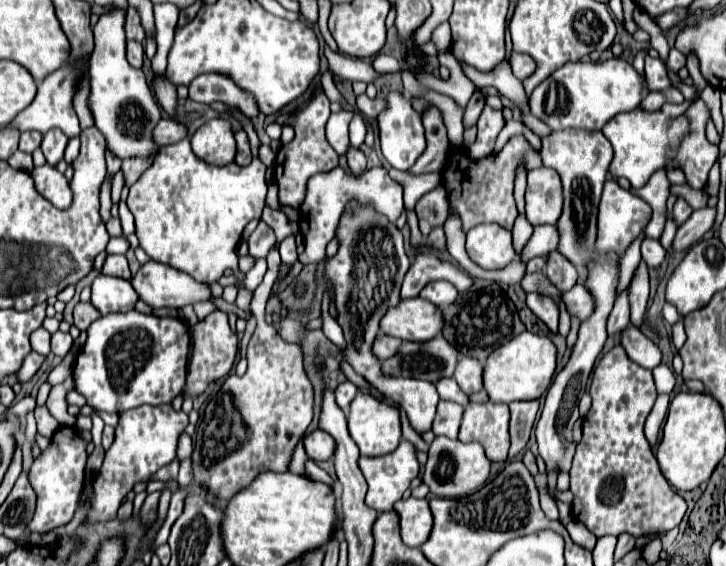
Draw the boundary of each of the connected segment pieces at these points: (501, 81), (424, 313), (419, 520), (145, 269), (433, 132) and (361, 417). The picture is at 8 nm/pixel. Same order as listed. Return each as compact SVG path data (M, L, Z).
M505 60L501 62L499 66L495 66L495 70L489 70L489 72L479 72L475 68L469 68L469 66L463 66L465 74L469 76L469 80L479 86L479 88L485 88L485 86L495 86L503 96L507 96L509 100L513 100L523 114L529 112L529 106L527 106L527 94L523 90L523 84L521 80L517 80L511 72L511 64Z
M423 298L401 300L395 308L387 310L387 314L381 320L381 330L389 336L395 336L407 342L427 342L443 332L443 312L437 306L431 306L431 302Z
M407 498L395 504L401 518L401 538L407 546L421 546L431 536L433 514L429 502L423 498Z
M149 260L131 280L133 288L151 308L183 308L211 300L211 288L205 282L195 282L187 272L173 266Z
M433 106L425 112L423 116L423 126L425 126L425 136L427 136L427 148L419 156L419 160L407 170L409 174L427 174L427 172L439 172L445 164L447 150L449 150L449 140L447 132L441 120L441 112Z
M365 394L351 402L347 424L363 456L389 454L401 442L399 410Z

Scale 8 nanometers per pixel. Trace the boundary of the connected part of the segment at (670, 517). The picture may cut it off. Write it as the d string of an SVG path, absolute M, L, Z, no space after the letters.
M617 344L613 350L609 350L609 352L597 362L597 366L595 366L595 370L593 370L593 380L591 380L589 394L591 394L591 398L593 398L593 406L591 406L589 414L587 414L585 420L583 420L583 438L581 438L581 442L579 442L579 446L577 446L577 454L575 454L575 458L573 458L573 468L571 468L571 472L569 472L569 474L571 474L571 492L573 492L573 496L575 496L575 500L573 500L573 516L575 516L575 520L579 520L581 524L585 524L597 538L601 538L601 536L605 536L605 534L619 536L621 532L629 532L629 534L633 534L633 536L639 538L639 536L643 536L643 534L647 534L647 532L665 532L665 530L671 530L671 528L679 526L679 522L681 522L681 518L683 518L683 514L685 514L685 510L687 510L687 504L685 504L685 500L669 486L669 482L663 478L663 474L661 474L661 470L659 470L659 464L657 464L657 458L653 456L651 446L649 446L649 442L647 442L647 438L645 438L645 434L643 434L645 420L647 420L647 416L649 416L649 412L651 412L655 400L657 400L657 390L655 390L653 374L651 374L649 370L637 366L635 362L631 362L631 360L627 358L627 352L623 350L623 346Z

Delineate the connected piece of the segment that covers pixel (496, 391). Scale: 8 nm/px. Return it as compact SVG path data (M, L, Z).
M523 332L519 334L519 338L513 338L511 342L491 352L485 364L483 384L485 390L489 392L491 402L509 404L513 400L537 400L551 386L555 376L555 364L557 364L555 344L547 336Z

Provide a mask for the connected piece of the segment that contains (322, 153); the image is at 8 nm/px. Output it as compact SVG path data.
M319 88L315 98L307 104L305 110L301 110L295 116L277 116L277 122L291 124L295 128L295 138L289 144L281 146L281 150L277 152L277 158L275 158L275 180L279 184L279 202L281 204L289 204L289 206L299 208L305 198L307 180L317 172L327 172L337 166L339 156L325 138L325 124L329 120L329 114L331 114L329 98Z

